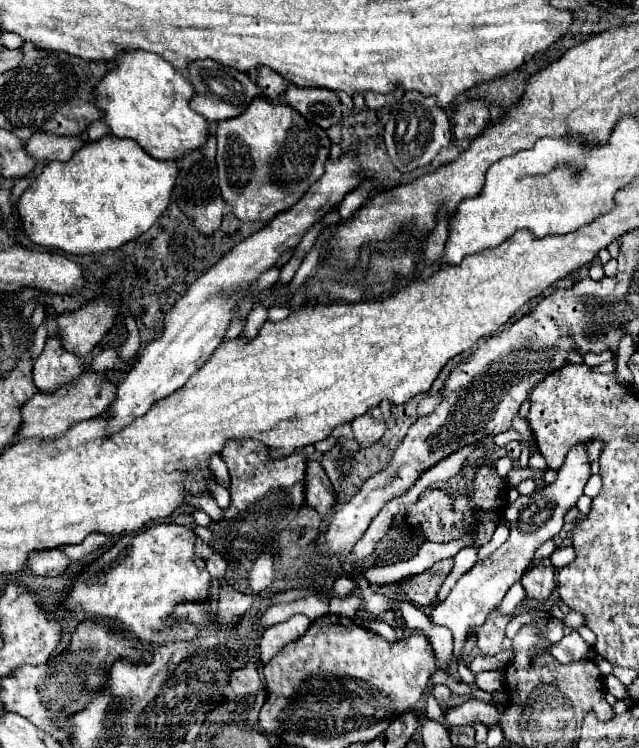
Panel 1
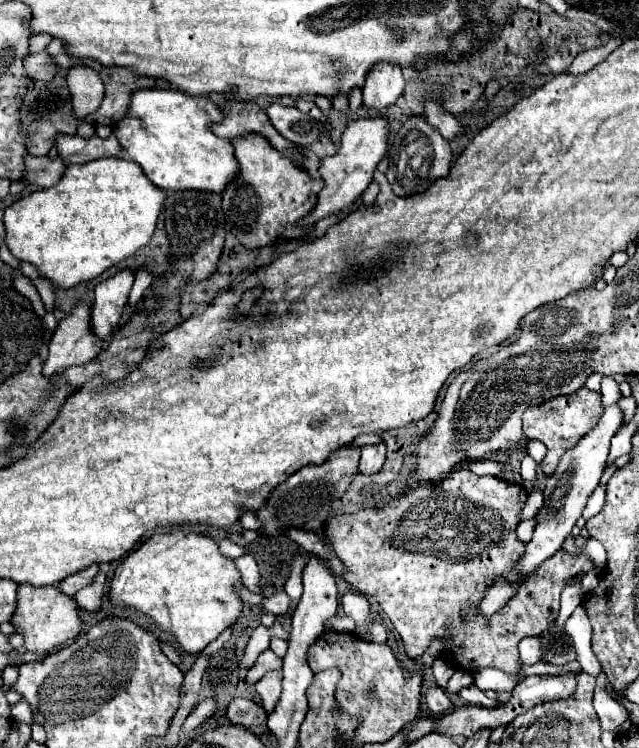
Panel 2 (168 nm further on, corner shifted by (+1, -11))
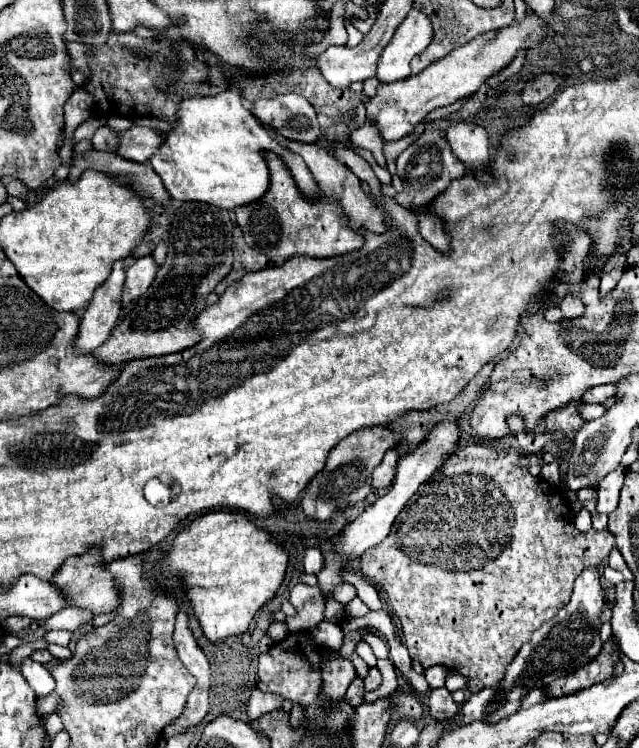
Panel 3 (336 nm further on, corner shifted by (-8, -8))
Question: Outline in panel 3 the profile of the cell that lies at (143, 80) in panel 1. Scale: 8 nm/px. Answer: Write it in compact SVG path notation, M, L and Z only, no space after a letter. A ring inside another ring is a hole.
M231 88L217 96L185 98L177 114L177 126L167 132L167 140L149 164L161 176L167 192L179 202L205 202L219 208L235 210L239 206L261 200L269 190L269 166L265 152L281 156L289 168L297 188L307 198L319 196L319 186L307 164L277 142L263 124L241 104L241 90Z

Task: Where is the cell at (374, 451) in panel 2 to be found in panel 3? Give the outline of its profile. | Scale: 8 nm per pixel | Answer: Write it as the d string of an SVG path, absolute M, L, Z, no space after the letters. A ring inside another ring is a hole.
M389 450L383 458L383 462L375 468L373 472L373 486L375 488L389 488L389 484L393 484L395 474L397 474L397 452Z

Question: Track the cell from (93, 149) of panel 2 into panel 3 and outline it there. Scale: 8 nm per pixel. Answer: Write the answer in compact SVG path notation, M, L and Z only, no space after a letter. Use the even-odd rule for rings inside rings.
M131 126L129 130L121 132L121 144L117 154L133 160L133 162L147 162L153 152L161 146L161 132L143 126Z

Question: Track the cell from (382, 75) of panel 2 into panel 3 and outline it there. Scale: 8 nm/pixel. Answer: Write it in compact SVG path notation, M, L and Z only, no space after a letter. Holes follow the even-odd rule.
M411 8L409 16L397 26L395 36L381 54L377 66L377 78L381 82L397 82L411 76L409 62L421 54L433 40L431 20L417 8Z

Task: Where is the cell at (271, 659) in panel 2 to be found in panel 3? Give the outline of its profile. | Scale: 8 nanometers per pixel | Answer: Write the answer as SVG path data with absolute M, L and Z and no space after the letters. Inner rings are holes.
M253 690L251 692L251 698L249 698L249 706L247 706L247 716L249 716L249 722L253 722L255 718L261 718L263 714L275 710L281 706L281 698L273 696L273 694L261 694L259 690Z

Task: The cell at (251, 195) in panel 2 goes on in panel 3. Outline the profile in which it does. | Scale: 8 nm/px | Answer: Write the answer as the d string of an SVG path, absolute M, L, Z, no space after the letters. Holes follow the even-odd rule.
M271 154L269 172L271 172L271 186L267 194L255 202L235 210L237 224L245 234L245 242L265 254L271 262L281 264L293 256L309 256L309 258L329 258L329 256L343 256L345 252L355 252L363 244L363 236L353 232L345 222L341 222L341 206L331 204L325 196L315 198L313 202L305 198L281 162L279 156Z

